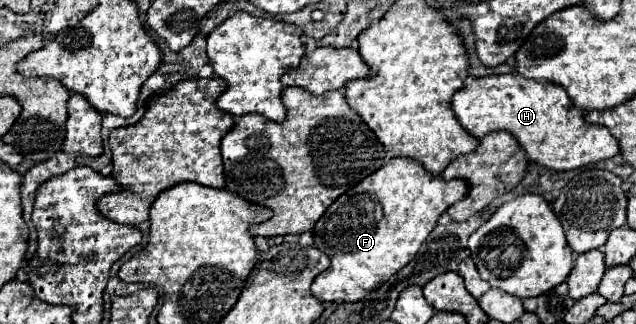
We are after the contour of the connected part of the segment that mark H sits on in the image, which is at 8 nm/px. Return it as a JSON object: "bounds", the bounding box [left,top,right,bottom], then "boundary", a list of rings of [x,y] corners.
{"bounds":[452,73,620,171],"boundary":[[[518,73],[472,79],[454,93],[452,111],[474,137],[482,139],[492,131],[508,131],[518,139],[530,161],[556,171],[570,171],[620,153],[618,139],[606,127],[586,123],[584,111],[576,109],[564,87],[552,81],[526,79]]]}

